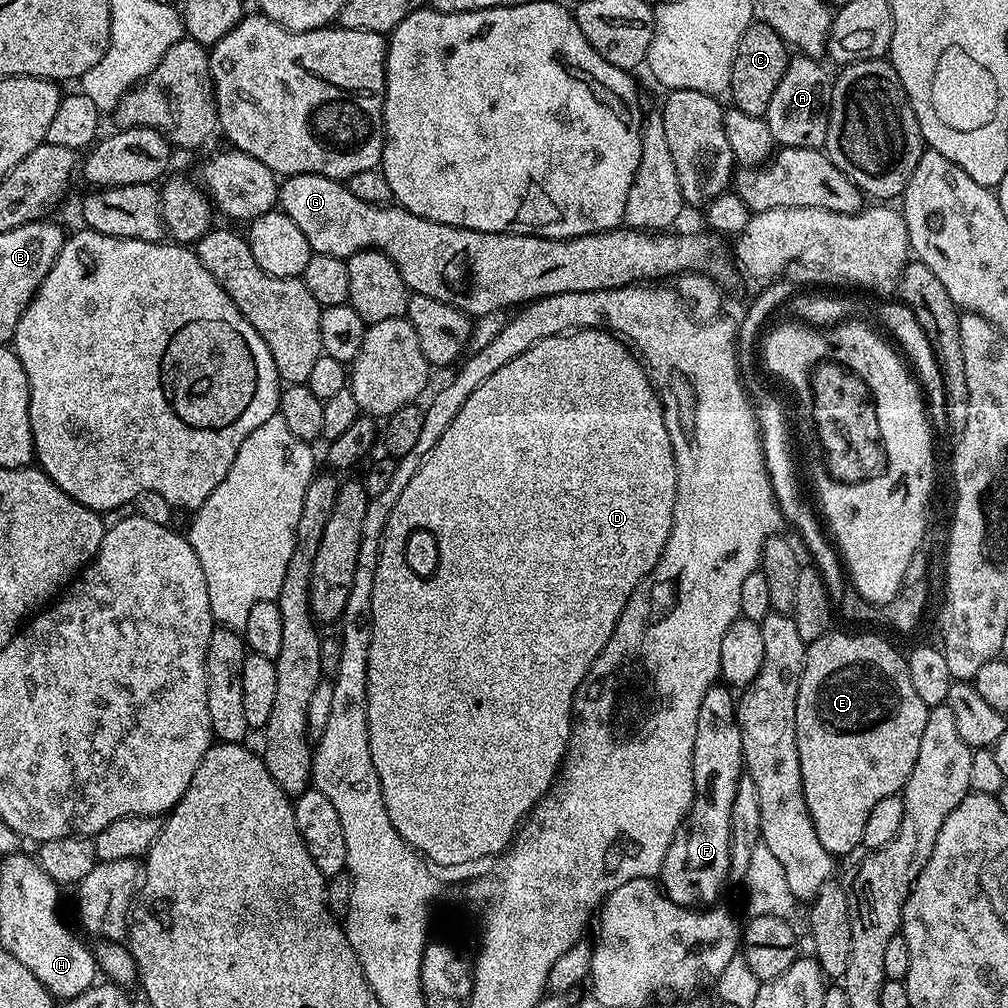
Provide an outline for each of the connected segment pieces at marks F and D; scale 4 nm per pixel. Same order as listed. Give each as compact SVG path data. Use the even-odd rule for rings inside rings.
M714 686L706 690L706 698L702 698L692 759L696 793L660 867L660 887L675 904L683 908L699 909L701 906L715 905L724 888L724 879L730 876L734 794L738 794L738 782L745 771L742 734L736 721L736 700L731 694L727 687Z
M581 328L577 331L567 333L563 336L551 336L542 338L526 354L518 354L514 362L506 362L502 370L494 370L478 390L466 398L462 410L446 426L446 434L438 438L434 450L426 454L426 458L421 462L420 468L410 478L409 484L402 490L398 502L394 502L394 510L390 510L390 518L386 518L384 533L380 539L380 553L376 569L372 575L372 637L370 638L370 650L368 651L368 669L366 670L366 698L368 699L368 745L370 746L370 758L374 762L374 770L378 774L378 782L382 786L382 798L386 806L386 814L390 814L390 822L394 822L394 830L406 841L414 851L419 852L425 861L433 865L454 865L458 860L464 861L468 857L476 856L483 861L498 852L503 853L516 839L517 831L526 817L536 807L536 803L541 800L556 782L560 774L560 766L564 763L564 756L568 753L568 739L572 737L572 726L574 723L574 713L572 703L574 694L578 686L586 678L594 658L610 642L610 634L614 634L614 626L618 626L620 615L624 609L624 602L630 594L644 579L654 570L654 566L660 561L662 550L670 538L672 529L672 515L674 514L674 502L676 501L676 459L674 450L670 446L670 434L666 430L664 421L664 407L660 405L660 397L656 395L656 387L652 385L652 380L648 376L648 369L634 355L633 349L629 347L620 337L612 335L611 332L603 328ZM415 532L429 532L436 539L436 573L433 576L423 576L416 572L414 565L408 561L408 539Z

